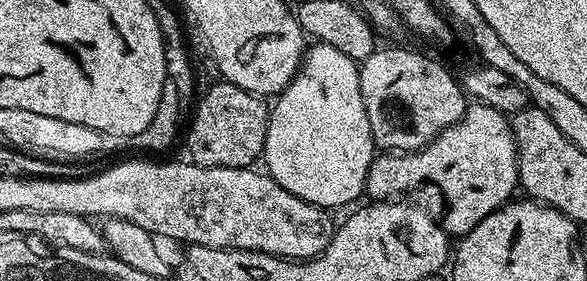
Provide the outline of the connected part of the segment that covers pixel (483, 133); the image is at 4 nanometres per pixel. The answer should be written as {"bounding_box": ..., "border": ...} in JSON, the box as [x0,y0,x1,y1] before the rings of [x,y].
{"bounding_box":[364,101,518,236],"border":[[[473,101],[465,109],[464,114],[452,126],[440,131],[436,138],[428,143],[423,150],[415,152],[384,152],[373,157],[372,167],[364,182],[367,197],[372,200],[392,200],[404,196],[407,190],[416,190],[429,182],[444,193],[448,201],[448,215],[442,218],[444,231],[450,236],[463,236],[471,232],[475,226],[482,224],[486,216],[500,209],[505,202],[517,193],[518,160],[516,159],[516,141],[512,135],[512,124],[509,115],[498,112],[486,104]]]}

